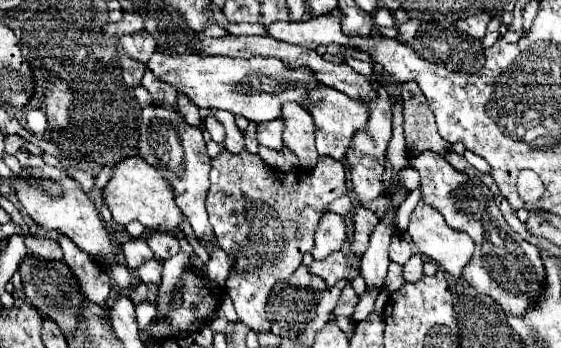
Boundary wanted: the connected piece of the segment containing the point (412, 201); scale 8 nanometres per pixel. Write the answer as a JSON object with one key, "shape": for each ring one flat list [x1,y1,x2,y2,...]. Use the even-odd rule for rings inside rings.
{"shape":[[417,188,410,192,405,202,403,202,403,204,399,207,396,216,396,225,399,231,406,231,411,214,413,213,413,210,420,198,421,193,419,188]]}

